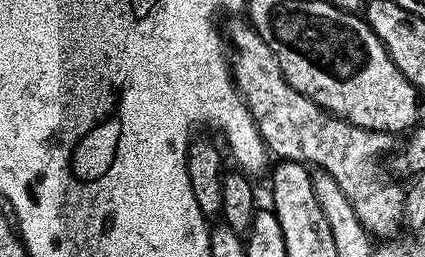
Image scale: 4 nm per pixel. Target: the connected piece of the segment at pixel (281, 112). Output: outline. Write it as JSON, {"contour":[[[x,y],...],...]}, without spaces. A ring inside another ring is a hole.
{"contour":[[[239,16],[232,18],[235,19],[221,30],[229,47],[225,57],[231,81],[243,97],[268,151],[276,159],[302,162],[328,174],[347,197],[368,234],[379,240],[398,235],[395,233],[399,226],[401,230],[405,218],[405,190],[387,178],[386,172],[379,167],[379,157],[390,148],[392,135],[381,130],[362,130],[322,110],[309,100],[309,96],[301,96],[301,92],[285,80],[281,64],[277,64],[277,56],[273,56],[273,48],[261,40],[250,21],[239,19]]]}

